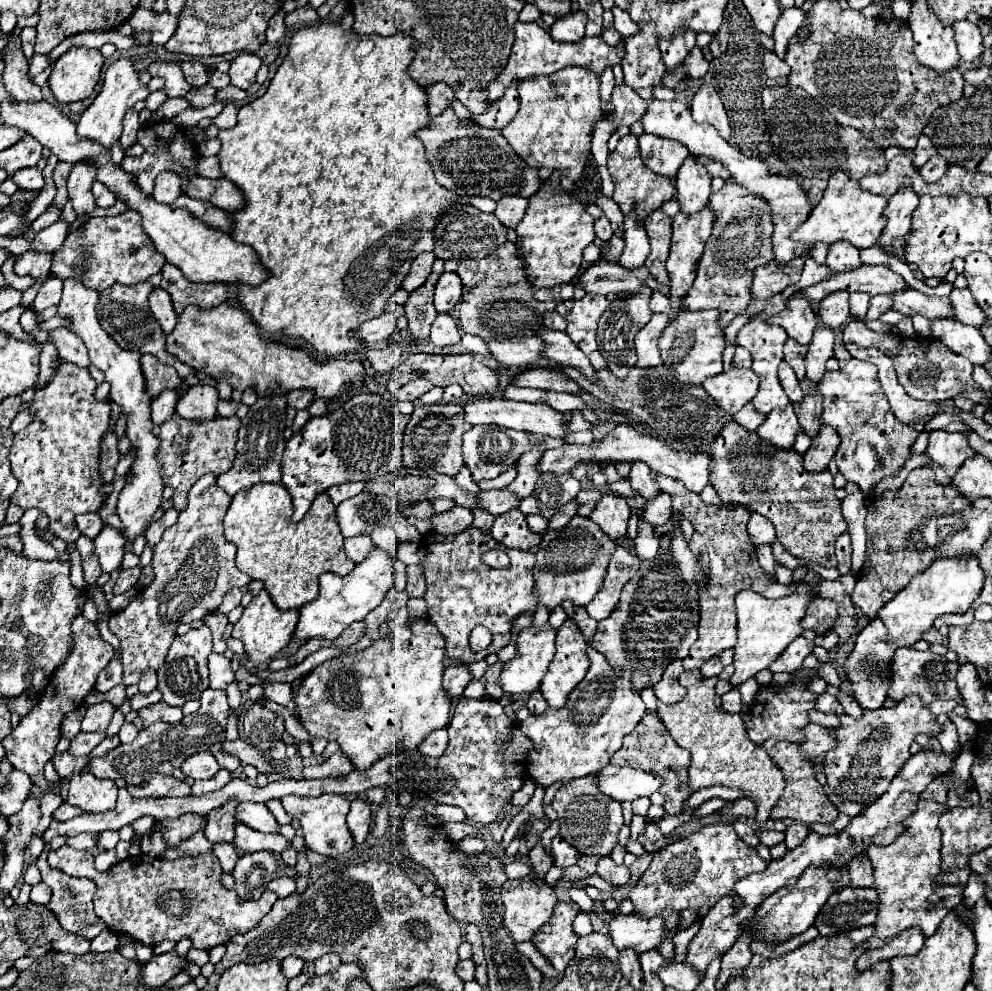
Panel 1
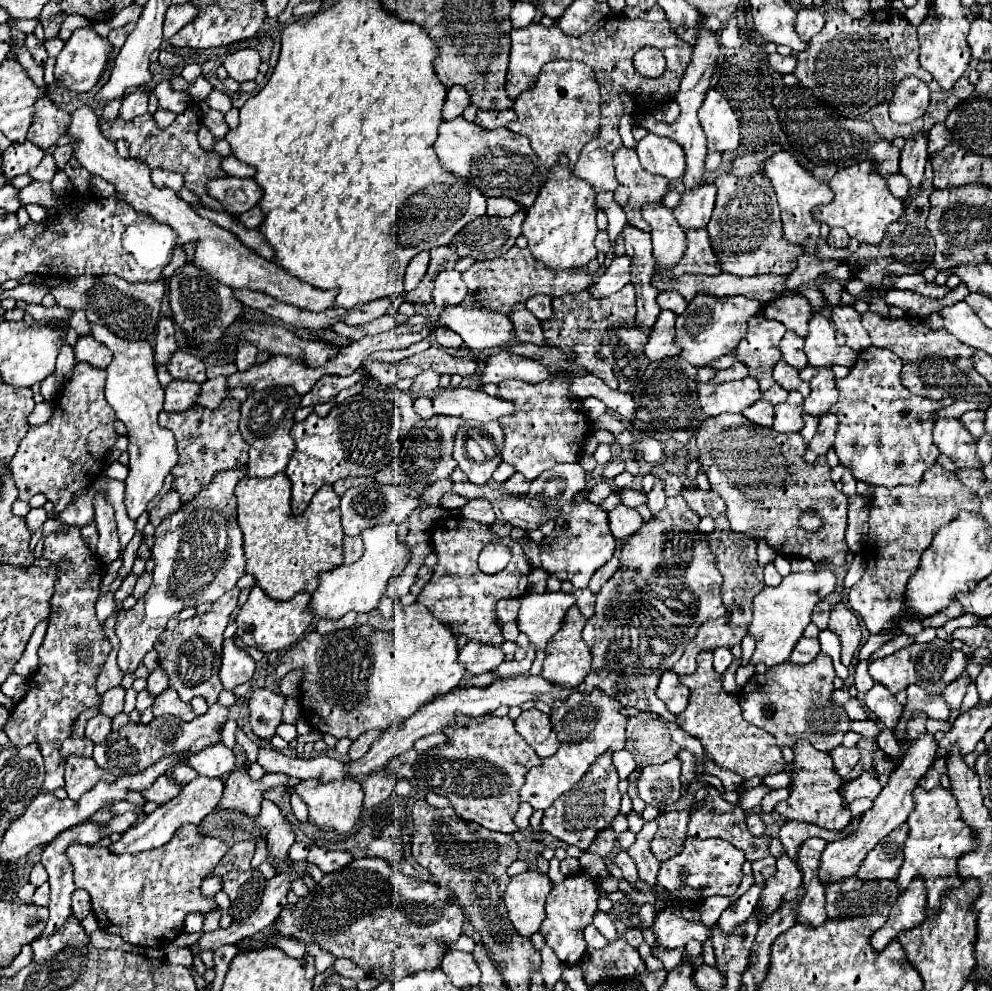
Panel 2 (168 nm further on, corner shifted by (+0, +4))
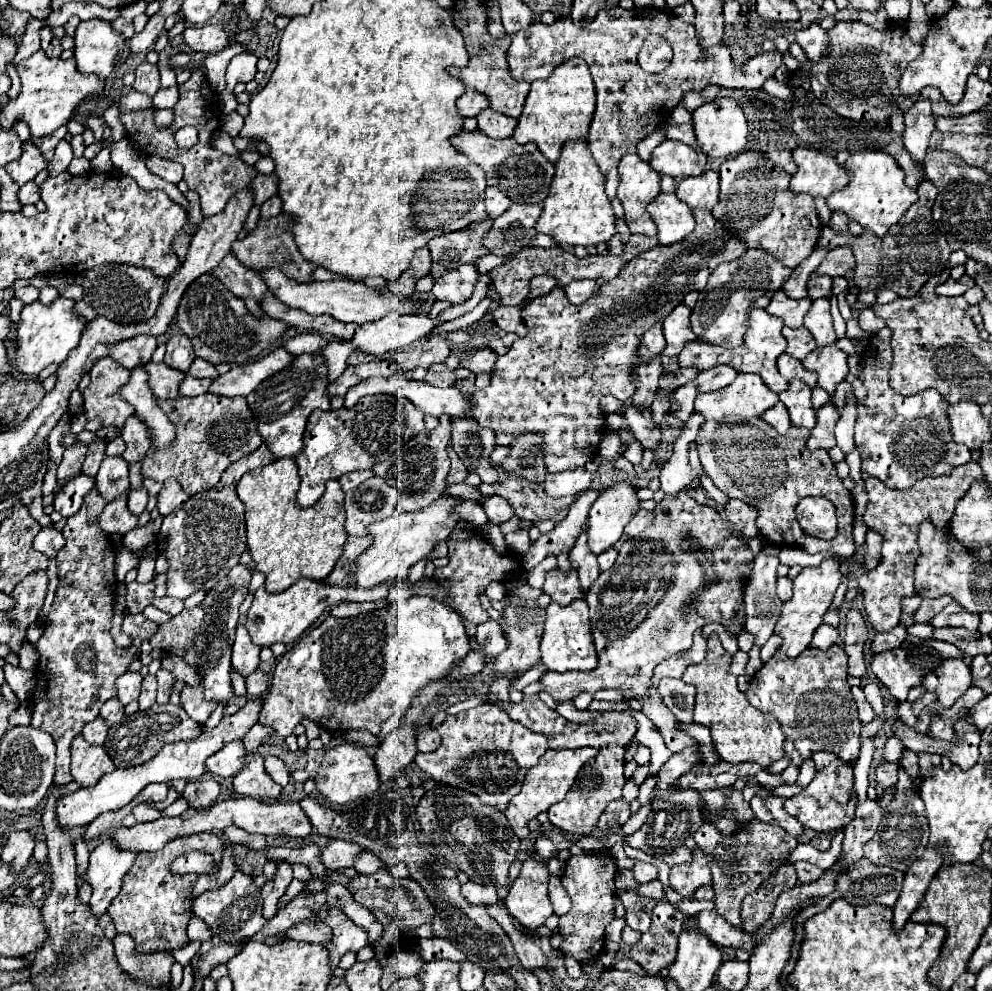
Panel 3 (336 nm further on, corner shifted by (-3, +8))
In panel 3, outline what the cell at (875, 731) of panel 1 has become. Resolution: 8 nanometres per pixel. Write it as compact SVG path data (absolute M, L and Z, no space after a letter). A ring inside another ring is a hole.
M945 659L939 669L923 679L923 687L935 691L943 707L951 707L955 699L963 697L971 683L971 659Z

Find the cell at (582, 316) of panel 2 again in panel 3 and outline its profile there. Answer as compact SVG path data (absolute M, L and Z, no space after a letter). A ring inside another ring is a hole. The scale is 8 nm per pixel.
M695 209L693 215L697 225L687 239L669 247L655 247L641 253L625 265L619 277L605 281L601 289L595 289L595 297L591 297L591 301L585 301L583 305L571 305L565 293L555 287L549 295L537 297L525 307L523 321L529 331L527 337L517 339L509 353L497 359L491 385L487 389L475 389L469 395L471 419L495 431L497 445L509 447L513 439L523 433L541 433L545 439L545 465L549 473L583 467L591 457L597 455L601 437L605 433L605 415L599 407L599 399L603 395L613 395L619 401L627 401L635 393L637 387L629 385L629 377L631 369L635 369L639 337L643 337L643 333L655 325L655 321L663 321L671 309L683 303L681 297L685 297L689 291L701 291L717 265L743 253L737 251L735 237L723 225L719 225L719 221L715 221L709 209Z

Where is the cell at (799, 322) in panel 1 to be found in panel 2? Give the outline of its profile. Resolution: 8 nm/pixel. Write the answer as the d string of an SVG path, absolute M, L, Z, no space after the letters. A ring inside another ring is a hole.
M788 293L768 303L764 309L764 317L776 319L786 325L786 329L798 333L800 337L808 335L808 321L814 315L808 299L800 293Z

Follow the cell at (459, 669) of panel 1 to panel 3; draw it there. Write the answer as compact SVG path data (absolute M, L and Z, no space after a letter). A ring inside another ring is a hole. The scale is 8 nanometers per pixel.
M487 621L487 623L479 625L477 627L477 643L481 645L481 649L487 651L489 657L495 657L499 653L499 649L505 649L501 627L495 621Z

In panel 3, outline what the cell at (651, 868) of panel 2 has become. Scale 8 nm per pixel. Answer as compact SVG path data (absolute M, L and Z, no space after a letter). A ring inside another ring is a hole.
M659 901L651 914L651 927L641 941L629 949L629 957L637 961L649 975L659 975L675 961L677 937L685 915L669 901Z

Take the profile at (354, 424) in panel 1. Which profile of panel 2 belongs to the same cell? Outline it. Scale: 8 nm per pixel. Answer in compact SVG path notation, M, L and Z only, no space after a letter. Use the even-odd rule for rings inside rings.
M394 387L366 389L334 405L326 417L312 413L304 421L294 423L290 433L296 447L286 467L286 475L292 481L292 513L302 515L312 495L326 483L332 485L344 477L376 475L388 467L418 419L418 413L412 409L412 397Z

